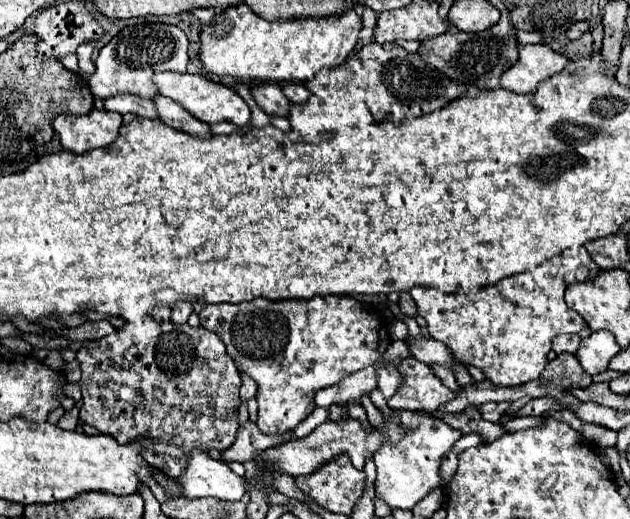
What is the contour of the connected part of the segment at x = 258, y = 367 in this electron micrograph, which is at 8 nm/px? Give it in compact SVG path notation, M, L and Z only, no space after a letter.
M317 296L311 300L285 302L255 298L239 304L209 304L199 312L199 318L203 328L215 332L225 342L227 352L235 360L239 372L249 374L257 382L257 426L265 434L291 432L315 408L313 396L317 390L333 386L335 382L341 382L347 374L381 362L383 352L391 344L389 328L381 322L373 308L351 296Z

